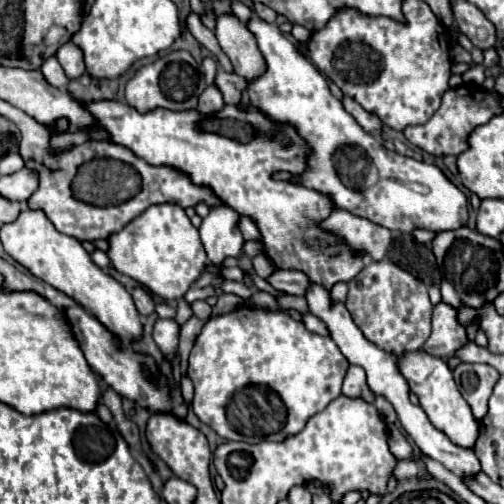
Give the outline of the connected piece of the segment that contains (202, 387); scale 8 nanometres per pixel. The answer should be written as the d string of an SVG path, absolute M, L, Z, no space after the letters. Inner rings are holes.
M239 306L229 314L211 316L197 336L189 354L189 378L195 384L193 410L197 418L211 426L225 440L241 440L257 444L263 440L281 442L303 430L305 422L321 412L341 394L343 376L349 368L347 358L329 336L309 332L303 322L293 320L285 312Z

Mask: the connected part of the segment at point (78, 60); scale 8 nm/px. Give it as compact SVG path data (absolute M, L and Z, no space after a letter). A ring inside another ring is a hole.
M71 42L63 44L63 46L57 50L55 56L57 56L59 64L63 66L63 70L65 70L65 74L67 74L69 80L75 80L75 78L79 78L79 76L85 72L83 54L81 54L81 50L79 50L77 46L73 46Z

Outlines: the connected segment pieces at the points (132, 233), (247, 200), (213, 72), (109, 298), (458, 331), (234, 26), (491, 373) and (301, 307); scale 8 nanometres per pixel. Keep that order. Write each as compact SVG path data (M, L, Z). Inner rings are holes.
M175 204L149 206L139 218L109 238L107 254L121 274L135 278L165 300L183 298L207 266L207 252L203 250L199 230L191 224L185 210Z
M95 100L95 102L87 102L85 106L91 112L91 116L95 118L95 126L107 130L111 142L129 148L135 156L143 158L151 166L171 166L173 170L179 170L179 172L187 174L191 178L191 182L195 182L195 186L211 188L213 194L223 204L231 206L241 216L249 216L257 224L257 228L261 232L261 242L265 246L265 254L273 260L273 264L277 268L301 270L301 272L305 272L309 276L311 282L323 284L325 288L331 288L337 282L349 282L363 268L363 252L353 250L341 236L331 234L329 230L321 228L321 222L327 220L331 216L331 212L337 208L335 202L331 202L331 198L327 198L327 194L319 194L317 190L299 186L297 182L275 180L273 178L277 172L289 172L291 176L303 174L307 170L307 156L311 154L311 146L307 146L301 140L293 138L293 144L289 148L281 148L273 140L253 138L253 126L257 130L259 128L261 130L273 130L271 122L267 122L269 118L261 110L241 110L239 106L225 104L225 108L217 112L217 116L219 118L235 118L235 120L218 119L209 116L209 118L203 118L203 122L199 122L199 110L175 112L175 110L167 110L167 108L155 108L155 110L149 110L149 112L137 112L135 108L127 106L125 102L117 102L117 100ZM197 122L199 122L199 130L203 130L203 132L217 132L221 136L195 132L193 126Z
M205 58L203 60L203 72L205 72L205 82L213 84L215 76L217 76L217 62L213 58Z
M23 208L17 220L3 224L1 242L5 252L13 260L25 266L39 280L55 286L57 290L65 292L67 296L75 298L79 304L89 308L95 314L95 318L103 322L115 336L119 336L121 340L123 336L127 336L129 340L141 336L143 326L139 322L139 314L131 294L91 260L91 254L83 248L83 244L77 238L67 238L67 234L59 234L55 226L47 222L43 210Z
M439 302L433 308L431 318L431 336L423 344L423 350L437 358L449 358L453 352L469 344L467 328L457 320L457 310L447 306L445 302Z
M221 14L217 18L215 36L223 52L231 58L237 74L253 80L265 72L265 60L257 48L255 36L247 30L245 24L239 22L235 14Z
M459 364L453 374L475 420L481 420L487 414L487 400L499 380L499 372L489 364Z
M281 294L281 296L277 296L277 304L279 304L281 310L297 310L301 314L307 312L307 302L305 302L303 296L291 296L291 294L285 296L285 294Z

